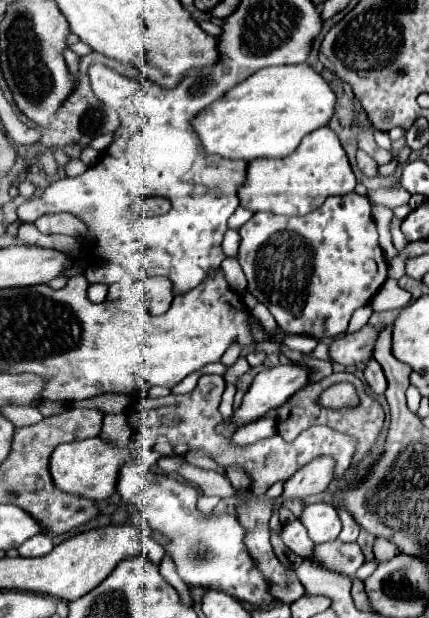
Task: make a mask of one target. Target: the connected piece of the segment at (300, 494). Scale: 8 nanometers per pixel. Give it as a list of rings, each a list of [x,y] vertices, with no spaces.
[[[319,456],[317,460],[311,460],[309,464],[305,464],[297,474],[293,474],[285,482],[283,496],[291,498],[291,500],[295,500],[295,498],[305,500],[307,496],[325,492],[333,480],[333,472],[335,472],[333,458]]]

